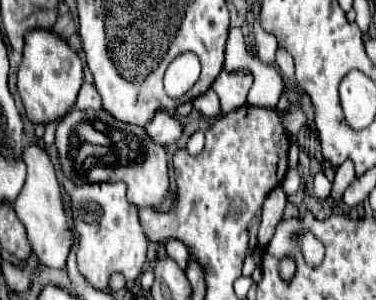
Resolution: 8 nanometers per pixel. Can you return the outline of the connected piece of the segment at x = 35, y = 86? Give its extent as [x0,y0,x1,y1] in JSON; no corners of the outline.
[17,29,83,123]

